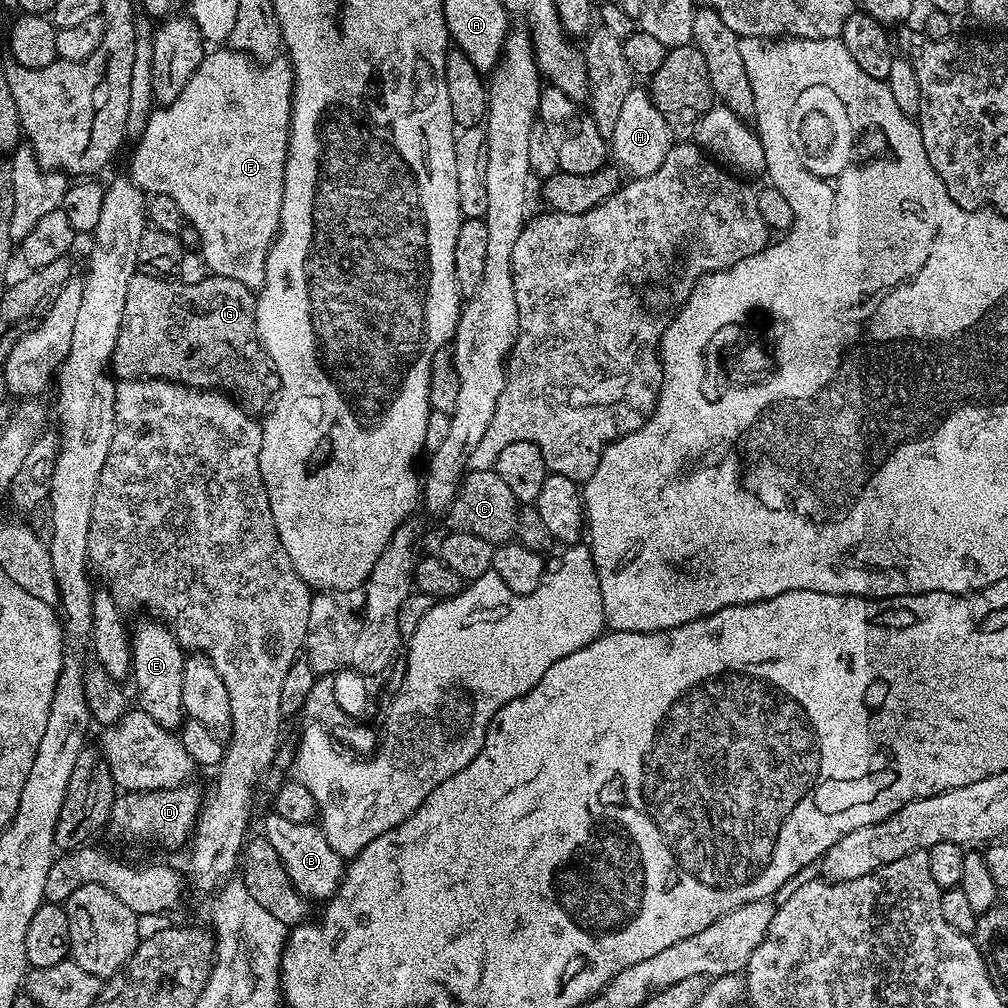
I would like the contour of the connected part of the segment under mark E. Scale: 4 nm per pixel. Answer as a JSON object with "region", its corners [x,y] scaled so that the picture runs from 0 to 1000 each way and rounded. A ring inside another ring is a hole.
{"region":[[[143,613],[130,628],[131,665],[130,678],[135,678],[135,690],[139,693],[138,705],[149,708],[153,716],[162,722],[178,723],[183,717],[181,696],[181,665],[185,654],[185,644],[168,625],[166,619],[155,613]]]}

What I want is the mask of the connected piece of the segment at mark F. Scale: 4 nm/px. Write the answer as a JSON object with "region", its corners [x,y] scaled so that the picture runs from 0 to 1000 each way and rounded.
{"region":[[[214,46],[203,51],[196,69],[185,81],[185,89],[177,93],[173,101],[156,106],[147,114],[147,120],[134,140],[135,148],[131,151],[131,160],[125,168],[126,174],[144,192],[168,194],[177,200],[177,208],[186,221],[190,222],[199,232],[198,250],[209,273],[220,276],[232,276],[232,280],[240,280],[247,288],[257,288],[264,276],[264,256],[278,228],[278,213],[280,212],[280,196],[282,195],[282,174],[286,160],[286,138],[290,132],[290,64],[285,59],[275,58],[265,62],[255,62],[249,56],[234,51],[229,46]]]}

